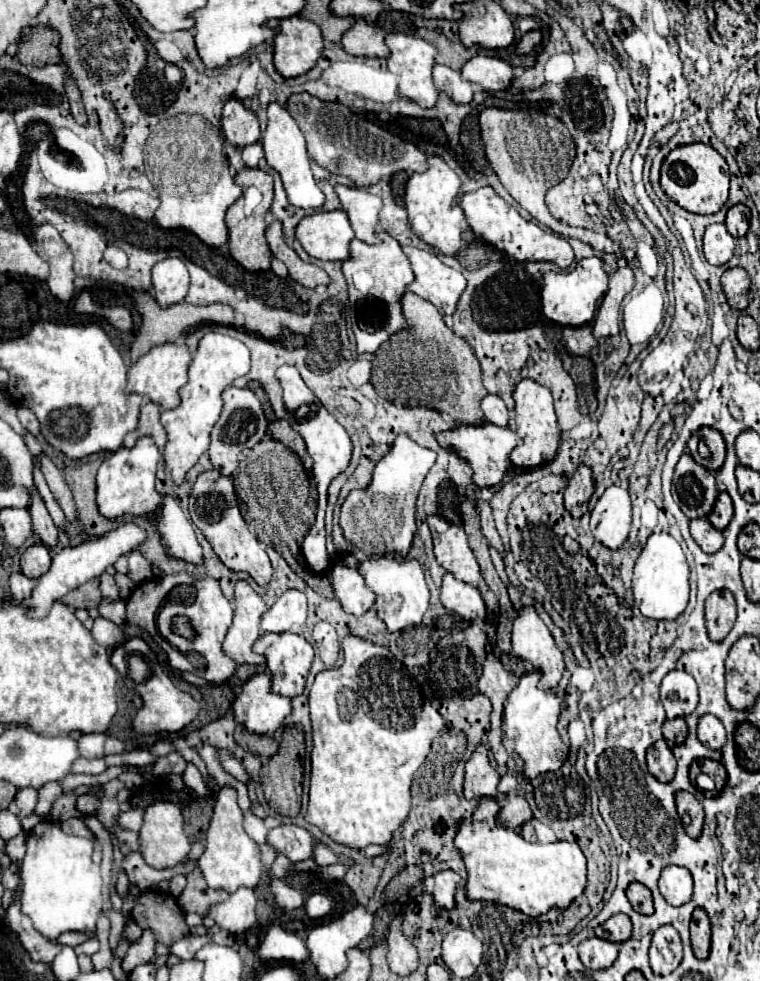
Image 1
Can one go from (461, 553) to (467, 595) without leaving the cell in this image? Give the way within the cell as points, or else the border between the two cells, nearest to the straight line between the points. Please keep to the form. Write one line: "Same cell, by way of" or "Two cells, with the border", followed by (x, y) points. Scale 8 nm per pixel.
Two cells, with the border (446, 572), (453, 574), (457, 580), (478, 588), (485, 599), (490, 616)

